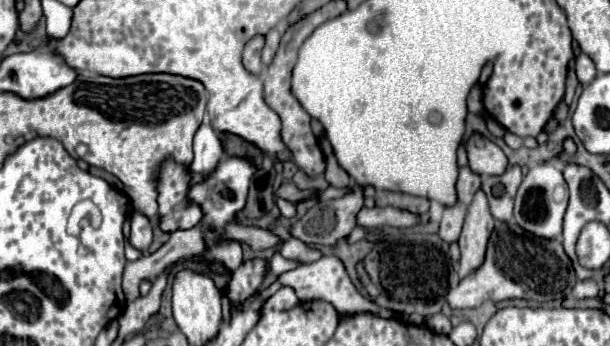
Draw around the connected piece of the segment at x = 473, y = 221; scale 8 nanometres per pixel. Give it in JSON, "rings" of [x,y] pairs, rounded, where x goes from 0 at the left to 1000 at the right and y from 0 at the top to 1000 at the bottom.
{"rings":[[[784,546],[774,575],[774,592],[767,598],[761,662],[751,697],[757,725],[757,754],[751,777],[754,801],[764,801],[774,777],[780,777],[793,754],[793,725],[807,662],[810,662],[810,627],[803,621],[800,575],[793,552]]]}

